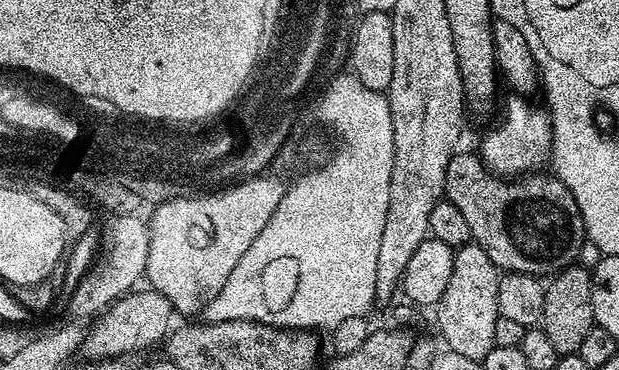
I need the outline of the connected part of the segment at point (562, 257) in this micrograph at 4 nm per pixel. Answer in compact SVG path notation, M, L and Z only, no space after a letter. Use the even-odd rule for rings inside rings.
M458 153L446 165L446 181L444 194L448 200L466 216L470 225L472 242L486 249L486 257L494 261L501 272L526 273L537 277L555 276L566 267L573 266L580 255L580 250L586 247L584 222L582 213L566 185L555 174L525 173L519 177L505 177L491 171L480 160L479 154L464 155Z

